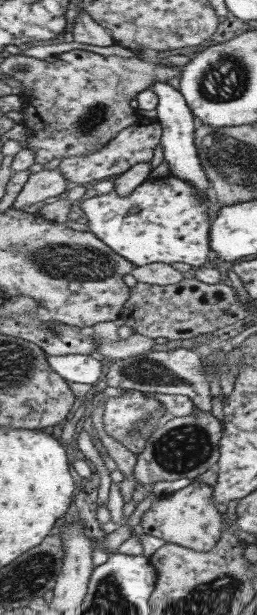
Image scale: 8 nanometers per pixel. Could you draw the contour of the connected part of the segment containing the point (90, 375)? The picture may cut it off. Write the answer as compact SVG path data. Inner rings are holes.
M67 354L66 356L47 356L47 363L55 374L67 383L91 384L98 386L102 374L99 357L95 355Z

